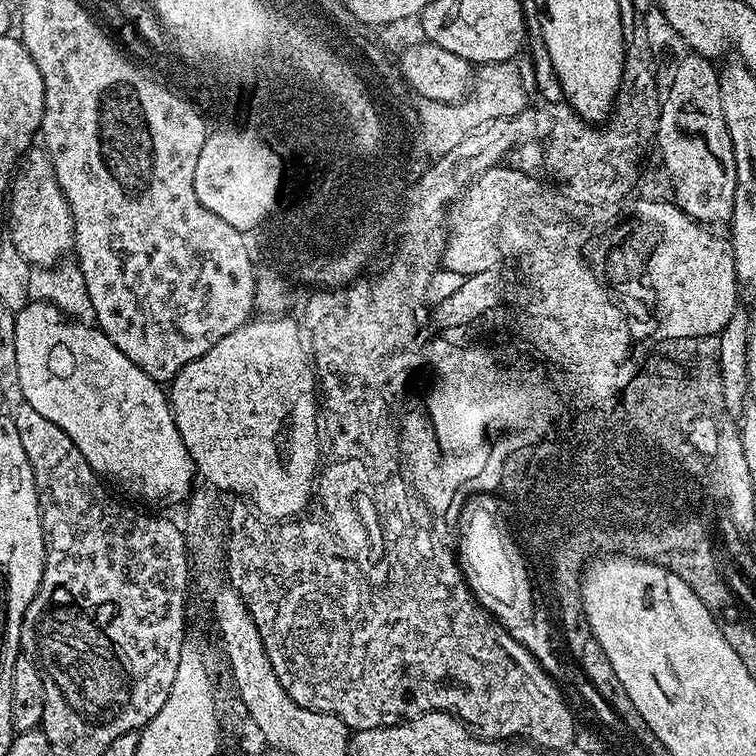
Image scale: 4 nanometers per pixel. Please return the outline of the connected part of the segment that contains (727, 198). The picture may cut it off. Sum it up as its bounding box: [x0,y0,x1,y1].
[655,54,736,226]

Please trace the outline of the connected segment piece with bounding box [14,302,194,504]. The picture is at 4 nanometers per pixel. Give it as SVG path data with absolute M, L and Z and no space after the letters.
M29 302L23 309L15 313L14 319L16 322L15 383L22 390L23 403L34 406L34 410L38 410L38 414L42 414L44 418L50 418L50 422L54 422L54 426L66 430L70 442L74 442L74 446L78 446L78 450L82 450L82 458L86 458L86 462L90 462L90 466L95 470L97 476L105 481L117 480L122 491L129 492L130 495L137 496L138 499L145 500L148 504L176 504L180 499L181 503L193 491L194 465L188 457L186 446L176 429L176 423L172 417L172 405L165 389L163 392L160 389L163 387L157 381L151 380L137 364L130 362L130 358L126 358L126 354L122 350L118 350L114 346L114 342L103 332L95 327L77 323L53 304Z

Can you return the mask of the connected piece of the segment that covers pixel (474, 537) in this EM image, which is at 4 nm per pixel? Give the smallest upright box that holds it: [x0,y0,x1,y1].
[458,494,530,604]

